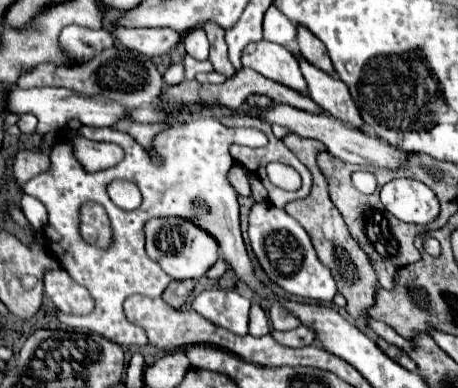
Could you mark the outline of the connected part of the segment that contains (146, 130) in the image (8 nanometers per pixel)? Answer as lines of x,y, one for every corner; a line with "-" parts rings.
123,119
123,121
119,121
119,123
115,125
115,129
129,133
129,135
131,135
137,143
141,143
143,147
149,147
151,141
153,141
153,137
155,137
155,133
159,133
159,131
163,131
163,129
167,129
167,127
169,127
169,125
161,125
161,123
151,123
151,125
147,125
147,123
135,123
135,121
129,121
129,119

